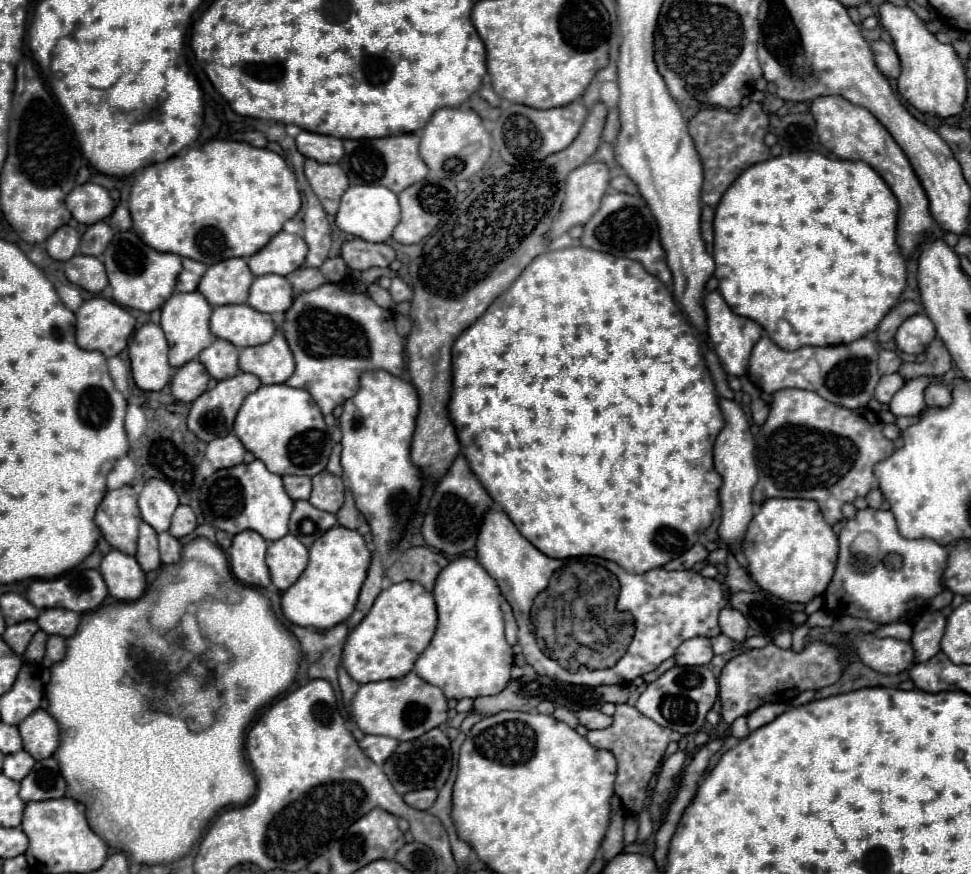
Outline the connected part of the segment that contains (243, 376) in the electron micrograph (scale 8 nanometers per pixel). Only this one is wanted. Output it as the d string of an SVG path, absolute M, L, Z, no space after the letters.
M243 371L237 373L237 375L231 377L231 379L219 381L213 389L205 391L203 395L199 395L199 397L193 401L193 407L191 407L189 417L187 417L187 427L189 427L201 441L205 441L205 443L207 443L207 441L213 441L213 439L217 439L217 437L221 437L221 435L229 435L231 429L233 429L233 419L235 419L235 415L237 415L237 411L239 411L243 399L245 399L249 393L257 391L259 387L261 387L259 377L255 377L255 375L251 375L251 373L243 373Z

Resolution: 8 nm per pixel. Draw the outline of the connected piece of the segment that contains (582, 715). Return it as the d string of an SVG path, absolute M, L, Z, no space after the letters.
M591 707L579 709L575 715L577 715L579 725L583 725L583 727L587 727L587 729L605 729L605 727L609 727L609 723L611 723L611 717L607 717L607 715L601 713L599 709L591 709Z

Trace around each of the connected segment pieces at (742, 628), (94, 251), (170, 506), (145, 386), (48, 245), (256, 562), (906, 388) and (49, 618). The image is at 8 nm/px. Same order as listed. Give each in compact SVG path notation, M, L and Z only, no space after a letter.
M725 607L719 615L719 627L721 627L721 633L727 635L729 639L741 643L747 639L747 619L739 613L739 611L733 611L731 607Z
M95 223L91 225L83 239L81 239L81 247L79 247L79 253L81 255L93 255L93 257L99 257L105 247L109 245L109 239L113 237L113 231L107 223Z
M149 479L139 495L139 509L145 523L149 523L157 533L163 533L171 525L171 517L179 505L177 493L169 483L161 479Z
M145 323L129 343L133 381L143 391L161 391L171 379L167 339L159 325Z
M63 225L61 229L57 229L47 241L45 241L45 249L47 253L57 259L57 261L69 261L75 253L77 253L77 247L79 247L79 231L69 227L69 225Z
M243 531L233 537L233 545L227 549L233 575L253 587L269 587L269 569L265 565L267 541L255 531Z
M917 377L907 381L891 399L889 409L895 417L911 417L919 415L925 405L925 389L935 383L935 377Z
M43 609L41 615L37 617L37 625L47 633L47 635L61 635L61 637L71 637L77 627L79 627L81 615L75 611L65 611L65 609Z

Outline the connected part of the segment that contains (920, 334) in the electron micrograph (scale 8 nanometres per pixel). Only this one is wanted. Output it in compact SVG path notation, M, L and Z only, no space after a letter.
M925 313L911 315L901 323L895 335L895 343L903 353L923 353L935 339L935 327Z

